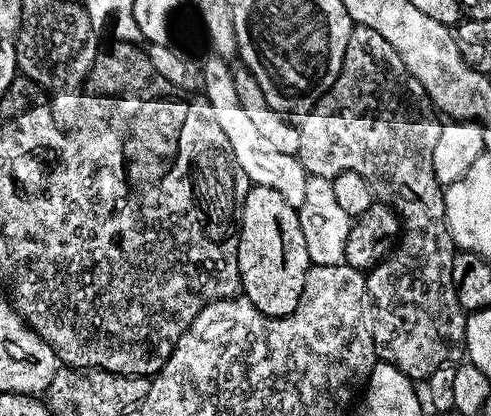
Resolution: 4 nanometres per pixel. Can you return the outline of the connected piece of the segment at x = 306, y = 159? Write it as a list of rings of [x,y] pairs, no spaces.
[[[363,25],[351,28],[342,70],[334,86],[318,100],[316,111],[305,114],[303,121],[306,122],[300,125],[302,138],[297,156],[307,174],[321,174],[322,165],[334,157],[338,167],[349,166],[364,175],[375,198],[398,214],[398,244],[379,265],[369,270],[366,279],[372,306],[374,352],[381,360],[395,365],[405,377],[429,379],[441,365],[455,360],[453,357],[463,348],[468,328],[467,314],[456,299],[452,283],[456,246],[446,222],[446,194],[433,171],[433,151],[443,122],[432,108],[424,87],[410,74],[392,43],[388,43],[380,31]]]

